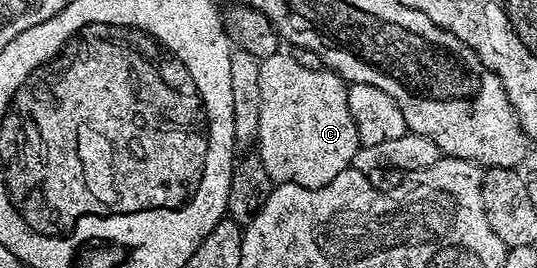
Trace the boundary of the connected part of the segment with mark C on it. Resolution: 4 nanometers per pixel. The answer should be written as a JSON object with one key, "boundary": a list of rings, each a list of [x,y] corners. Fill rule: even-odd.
{"boundary":[[[290,54],[269,56],[267,60],[259,63],[258,69],[260,70],[260,130],[258,131],[256,154],[264,162],[264,170],[268,170],[271,181],[278,184],[295,184],[305,188],[323,188],[325,184],[332,182],[332,178],[336,178],[336,174],[340,174],[345,168],[353,165],[354,155],[360,147],[356,124],[353,122],[352,114],[348,110],[347,81],[329,70],[307,70],[307,68],[294,61]]]}

